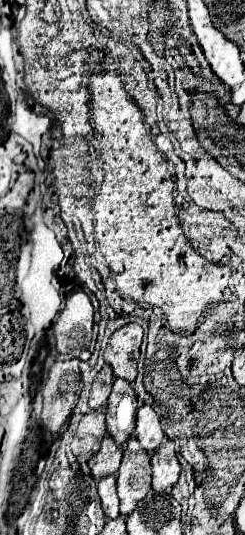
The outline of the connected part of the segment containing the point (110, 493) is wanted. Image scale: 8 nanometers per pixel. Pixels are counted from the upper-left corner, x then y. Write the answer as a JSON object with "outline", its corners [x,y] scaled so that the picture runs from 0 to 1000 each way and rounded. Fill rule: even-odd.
{"outline":[[[469,888],[420,892],[404,899],[404,929],[412,929],[420,959],[445,970],[486,966],[486,929],[478,929],[478,914],[469,914]]]}

